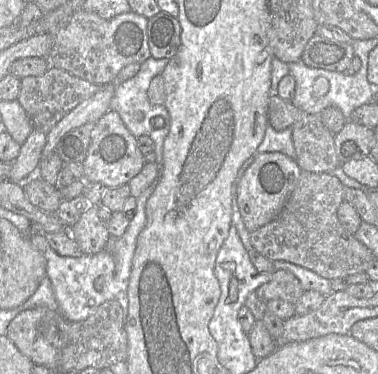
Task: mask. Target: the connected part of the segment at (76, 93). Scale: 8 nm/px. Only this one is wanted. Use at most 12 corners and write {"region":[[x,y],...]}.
{"region":[[50,67],[21,79],[17,101],[46,135],[102,89]]}

